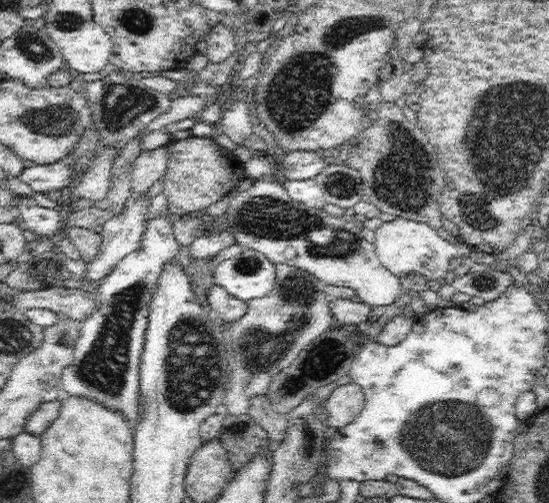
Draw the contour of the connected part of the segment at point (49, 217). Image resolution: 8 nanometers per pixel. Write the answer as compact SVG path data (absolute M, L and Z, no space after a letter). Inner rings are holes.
M33 195L17 197L16 206L20 211L20 229L36 233L38 239L52 238L57 234L61 221L59 211L40 206Z

